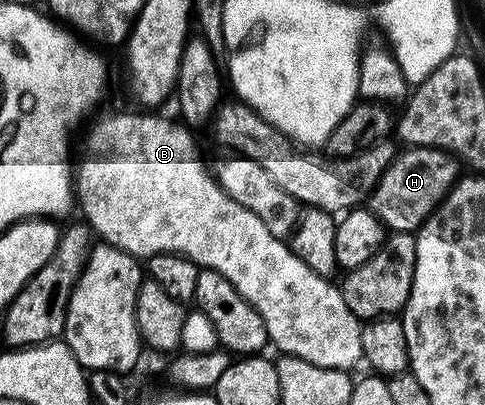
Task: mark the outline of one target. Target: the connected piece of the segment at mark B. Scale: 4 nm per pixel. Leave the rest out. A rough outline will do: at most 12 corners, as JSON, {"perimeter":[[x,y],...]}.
{"perimeter":[[105,115],[75,167],[104,242],[182,255],[278,352],[352,372],[361,323],[217,184],[188,126]]}

